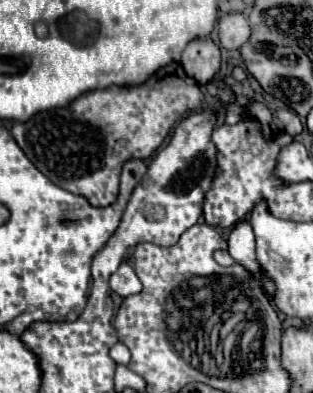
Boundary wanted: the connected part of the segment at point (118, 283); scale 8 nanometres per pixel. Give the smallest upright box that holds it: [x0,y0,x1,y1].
[109,263,143,297]

